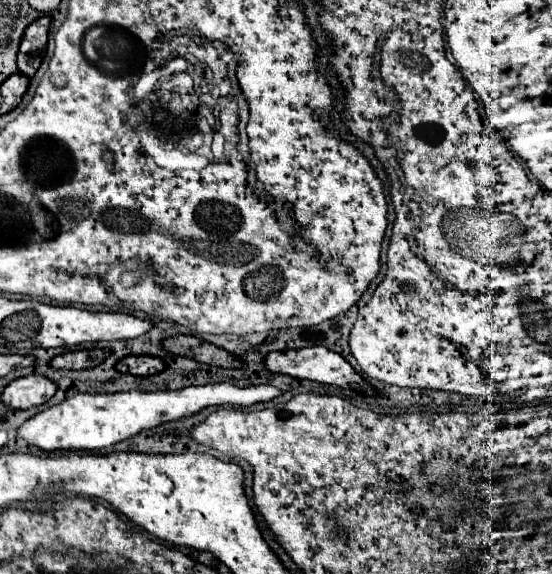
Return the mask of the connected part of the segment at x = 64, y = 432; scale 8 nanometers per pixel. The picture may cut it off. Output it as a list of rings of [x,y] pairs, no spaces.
[[[204,384],[204,386],[188,386],[182,390],[166,390],[166,392],[116,392],[116,394],[76,394],[66,398],[64,402],[38,412],[22,428],[16,430],[18,438],[28,444],[40,448],[42,452],[58,452],[58,450],[100,450],[112,444],[118,444],[126,438],[136,436],[146,428],[154,428],[162,422],[180,420],[194,412],[200,412],[208,406],[254,406],[260,402],[268,402],[282,392],[274,386],[246,386],[238,388],[234,384]]]

